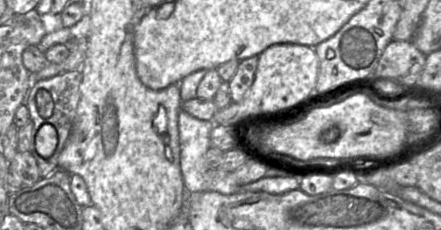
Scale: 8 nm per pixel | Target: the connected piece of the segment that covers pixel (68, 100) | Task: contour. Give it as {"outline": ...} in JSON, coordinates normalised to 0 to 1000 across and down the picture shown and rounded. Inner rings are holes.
{"outline":[[[166,304],[73,361],[73,374],[63,391],[59,413],[59,461],[66,478],[68,517],[77,539],[73,570],[70,665],[82,691],[93,774],[109,770],[125,739],[134,735],[132,683],[161,578],[172,504],[172,470],[181,435],[181,365],[186,343],[186,317],[179,304]],[[100,539],[120,543],[132,587],[129,635],[120,670],[109,687],[98,687],[82,657],[82,583],[91,552]]]}

